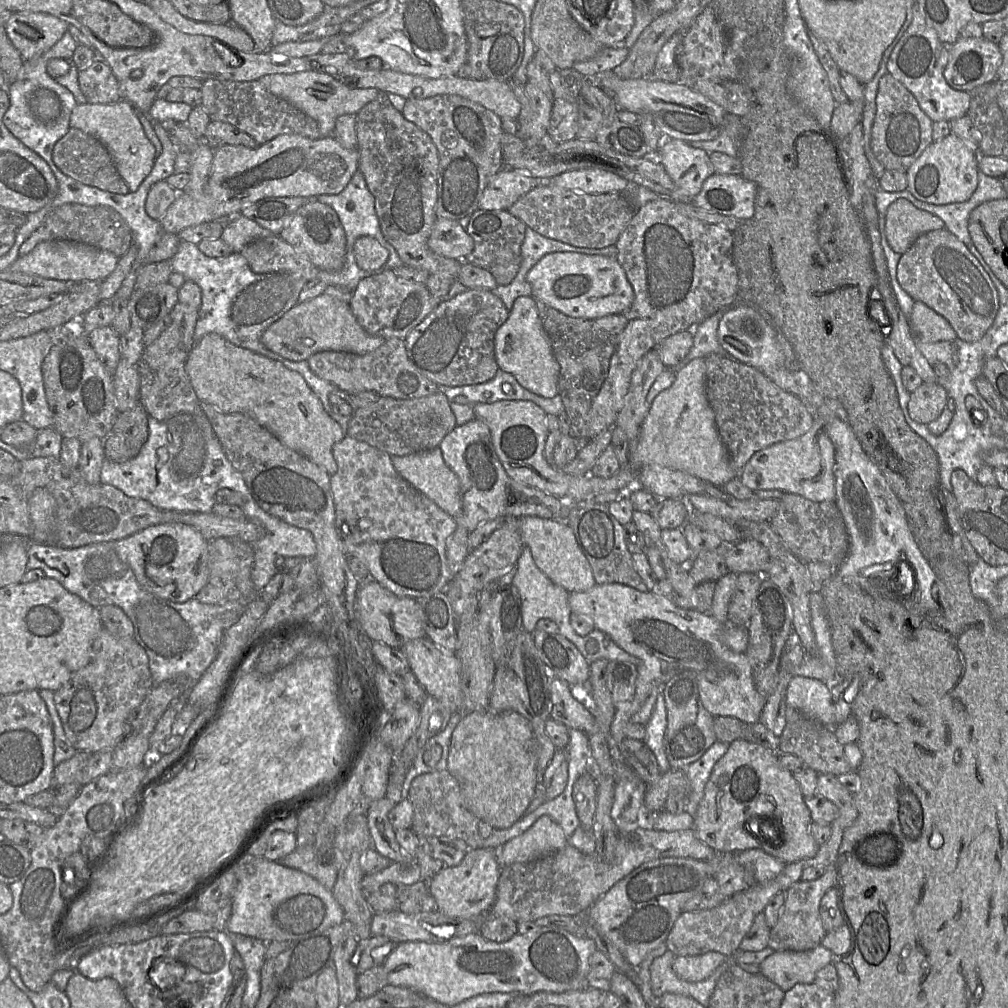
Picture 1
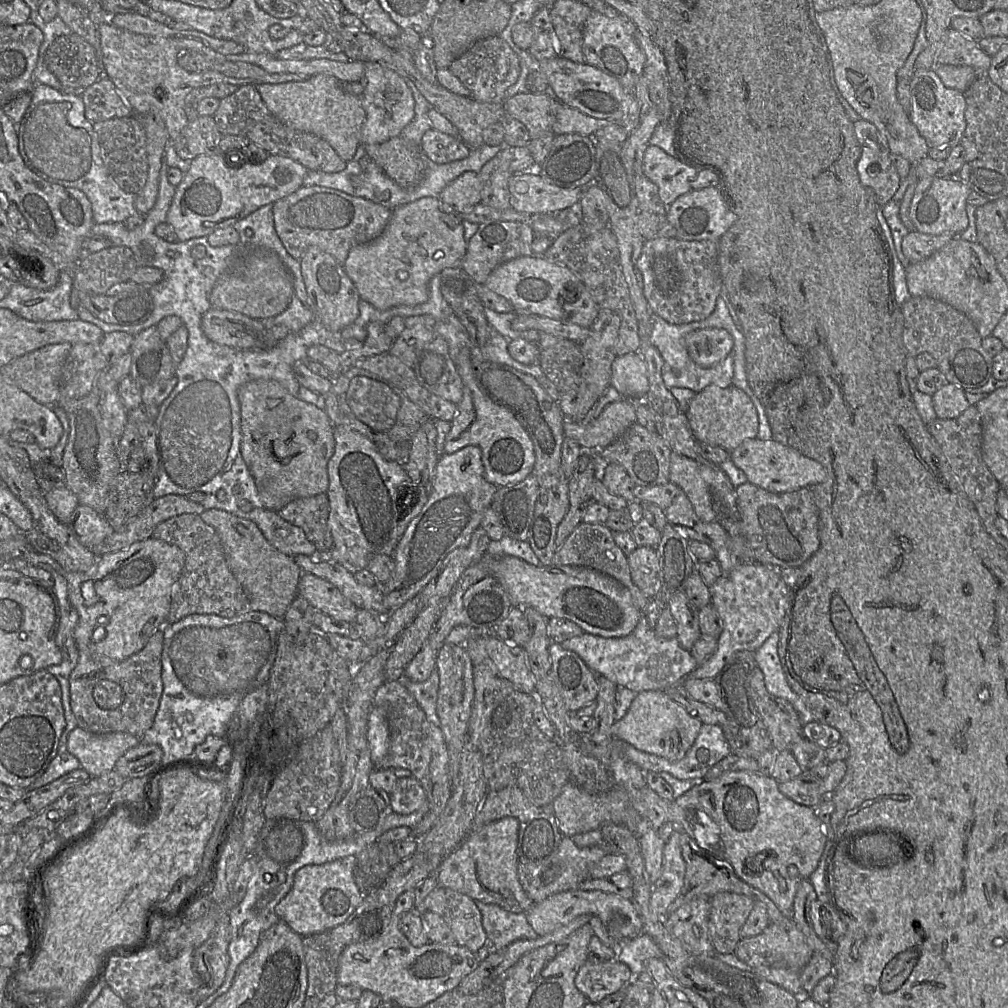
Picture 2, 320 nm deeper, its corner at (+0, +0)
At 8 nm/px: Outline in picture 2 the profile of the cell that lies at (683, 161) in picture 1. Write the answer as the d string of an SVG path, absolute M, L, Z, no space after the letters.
M649 145L643 158L643 173L655 183L665 206L692 190L691 182L698 170L671 156L655 145Z

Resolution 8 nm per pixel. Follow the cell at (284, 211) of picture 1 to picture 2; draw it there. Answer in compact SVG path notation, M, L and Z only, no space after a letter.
M301 186L292 194L273 203L273 220L282 245L294 259L300 261L306 250L315 246L333 256L340 265L343 265L352 247L367 243L383 232L390 219L391 211L380 204L339 190L322 186Z

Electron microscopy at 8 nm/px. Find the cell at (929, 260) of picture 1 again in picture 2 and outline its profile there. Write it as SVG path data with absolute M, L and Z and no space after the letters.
M910 231L902 240L902 251L910 263L920 262L955 237L955 234L930 235L918 231Z

